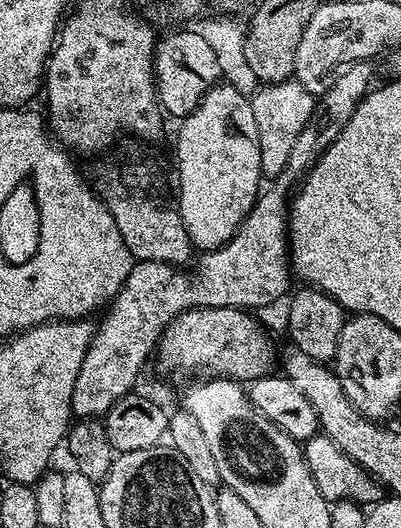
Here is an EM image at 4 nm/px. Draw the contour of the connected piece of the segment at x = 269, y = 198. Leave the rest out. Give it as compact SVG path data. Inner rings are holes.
M365 59L363 61L353 62L351 65L346 66L344 70L340 71L326 87L324 93L322 93L316 101L314 111L314 117L310 119L308 125L305 126L303 132L299 134L298 139L295 140L294 147L291 148L291 155L288 157L288 162L285 165L285 170L281 174L277 175L274 180L266 185L261 193L258 195L256 204L252 206L251 212L241 222L241 226L238 230L238 234L231 239L225 246L218 246L216 250L206 250L200 255L201 259L197 262L197 271L185 270L184 265L174 264L171 262L142 262L138 261L134 265L133 271L127 276L125 283L121 285L121 289L117 291L117 295L108 303L107 309L109 311L105 314L105 319L100 323L96 323L93 331L93 339L91 344L87 348L87 356L83 356L83 368L79 368L79 376L75 376L75 392L73 393L73 412L78 419L83 418L101 418L107 413L116 402L123 396L127 396L136 386L133 386L137 382L137 377L141 374L141 369L145 366L145 361L150 361L151 355L154 353L157 343L161 339L161 334L164 332L166 326L168 326L172 318L177 318L182 314L184 310L195 310L198 306L231 306L237 309L244 310L256 310L255 308L261 308L265 303L283 295L289 288L290 280L293 280L293 274L291 271L291 259L289 257L288 250L288 217L289 207L291 205L291 191L296 187L296 184L308 173L310 167L314 165L321 157L321 154L330 146L330 144L337 138L339 132L346 126L347 121L354 114L355 108L361 102L365 94L368 93L371 83L370 80L373 76L372 61Z

